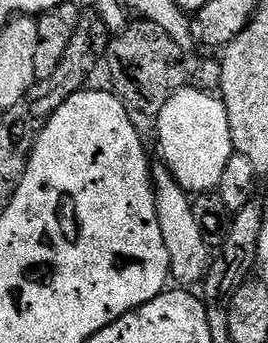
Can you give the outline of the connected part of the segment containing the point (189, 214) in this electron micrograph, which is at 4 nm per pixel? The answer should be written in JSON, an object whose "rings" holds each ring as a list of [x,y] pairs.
{"rings":[[[152,165],[152,188],[156,190],[156,210],[158,211],[158,227],[162,227],[162,239],[166,243],[166,251],[170,255],[170,277],[177,286],[196,287],[205,280],[210,268],[208,257],[208,241],[204,238],[204,229],[200,226],[200,217],[192,206],[193,198],[174,179],[167,165]]]}

